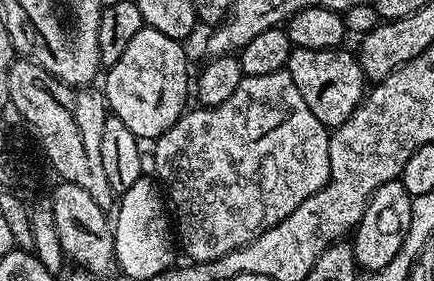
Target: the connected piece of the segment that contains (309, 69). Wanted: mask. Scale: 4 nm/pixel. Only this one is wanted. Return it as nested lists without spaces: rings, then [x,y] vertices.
[[[292,47],[286,72],[293,78],[293,86],[301,90],[301,98],[305,98],[305,106],[313,110],[317,122],[321,122],[328,130],[334,130],[344,124],[359,109],[365,95],[365,77],[359,57],[354,51],[343,52],[342,47],[329,50],[309,50]]]

